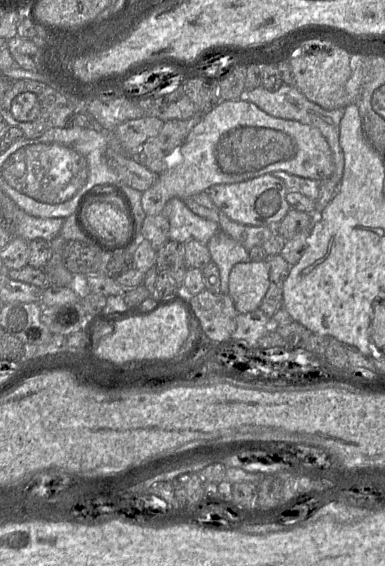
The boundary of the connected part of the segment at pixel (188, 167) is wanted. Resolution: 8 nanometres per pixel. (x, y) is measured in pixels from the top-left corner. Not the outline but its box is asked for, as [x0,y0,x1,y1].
[141,99,334,215]

